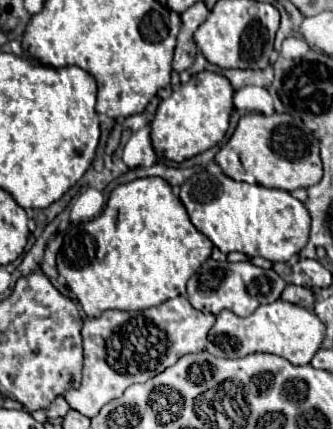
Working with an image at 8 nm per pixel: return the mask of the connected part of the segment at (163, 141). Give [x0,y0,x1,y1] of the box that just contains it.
[150,70,234,162]

